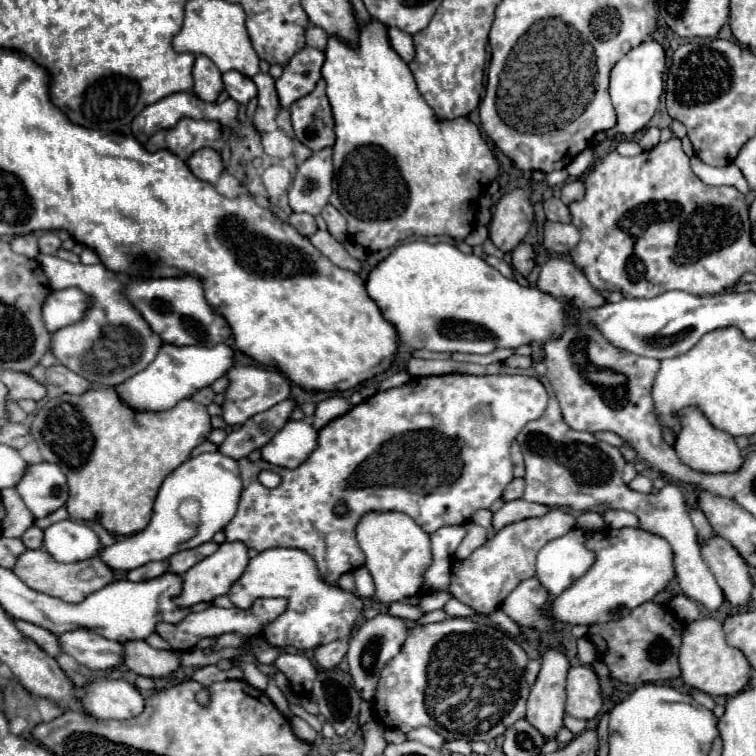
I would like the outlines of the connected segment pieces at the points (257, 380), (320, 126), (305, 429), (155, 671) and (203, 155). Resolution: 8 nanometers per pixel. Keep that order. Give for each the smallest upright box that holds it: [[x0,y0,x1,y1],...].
[[222,365,290,425],[290,79,336,151],[262,421,318,469],[124,641,180,677],[188,149,224,183]]

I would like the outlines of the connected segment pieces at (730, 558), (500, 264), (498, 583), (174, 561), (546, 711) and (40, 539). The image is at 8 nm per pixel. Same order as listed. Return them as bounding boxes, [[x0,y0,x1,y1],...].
[[700,535,752,607],[486,255,514,277],[450,509,576,615],[168,541,218,575],[528,649,570,739],[22,525,44,549]]

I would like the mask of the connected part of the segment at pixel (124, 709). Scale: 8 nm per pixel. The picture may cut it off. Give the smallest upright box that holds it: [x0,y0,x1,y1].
[80,679,146,721]

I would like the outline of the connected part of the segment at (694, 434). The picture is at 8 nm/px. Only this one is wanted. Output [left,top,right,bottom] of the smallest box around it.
[674,407,744,473]

